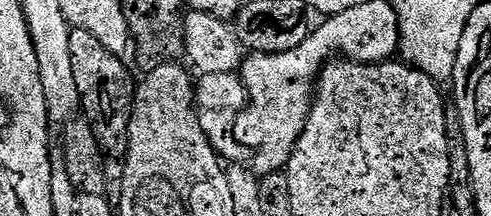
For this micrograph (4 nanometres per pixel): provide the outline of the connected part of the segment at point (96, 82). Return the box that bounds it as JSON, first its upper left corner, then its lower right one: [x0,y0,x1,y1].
[67,29,135,145]

